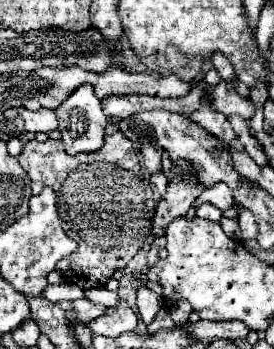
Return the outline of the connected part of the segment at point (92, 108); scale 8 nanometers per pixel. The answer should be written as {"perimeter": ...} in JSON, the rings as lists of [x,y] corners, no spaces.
{"perimeter":[[[91,85],[77,87],[55,109],[55,113],[59,113],[61,141],[69,155],[75,155],[81,151],[91,153],[101,149],[105,139],[107,117]]]}

